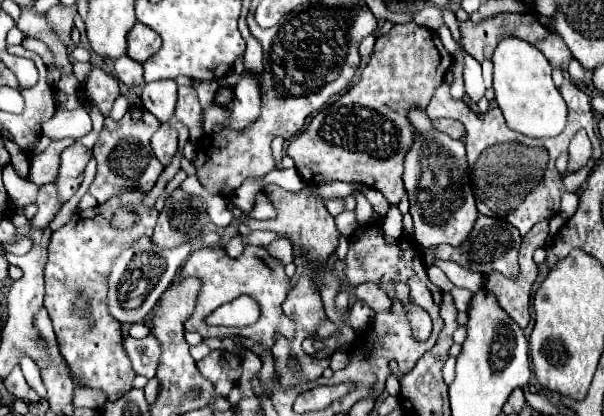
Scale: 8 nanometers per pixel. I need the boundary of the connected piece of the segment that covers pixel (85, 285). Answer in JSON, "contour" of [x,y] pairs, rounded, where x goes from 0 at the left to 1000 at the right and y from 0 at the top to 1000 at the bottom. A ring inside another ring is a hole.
{"contour":[[[209,457],[142,510],[126,510],[113,538],[86,563],[79,587],[79,625],[73,639],[73,740],[79,745],[79,760],[89,779],[96,841],[113,880],[123,885],[126,918],[142,933],[172,938],[179,947],[179,962],[195,962],[205,942],[212,942],[225,904],[202,827],[202,779],[182,760],[175,707],[179,659],[189,625],[228,572],[252,567],[255,558],[262,505],[245,500],[238,490],[238,471],[242,462]],[[202,495],[219,495],[225,500],[225,510],[232,510],[232,538],[225,538],[225,548],[215,548],[212,558],[189,553],[179,538],[179,529],[185,529],[185,510]]]}

